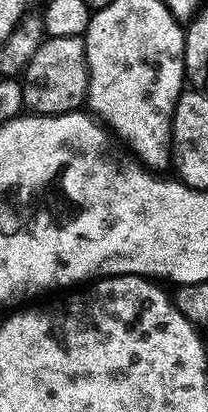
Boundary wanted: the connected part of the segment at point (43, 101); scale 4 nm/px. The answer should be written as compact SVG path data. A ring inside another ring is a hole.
M47 37L21 72L23 106L36 115L60 115L80 110L87 102L89 69L80 37Z

